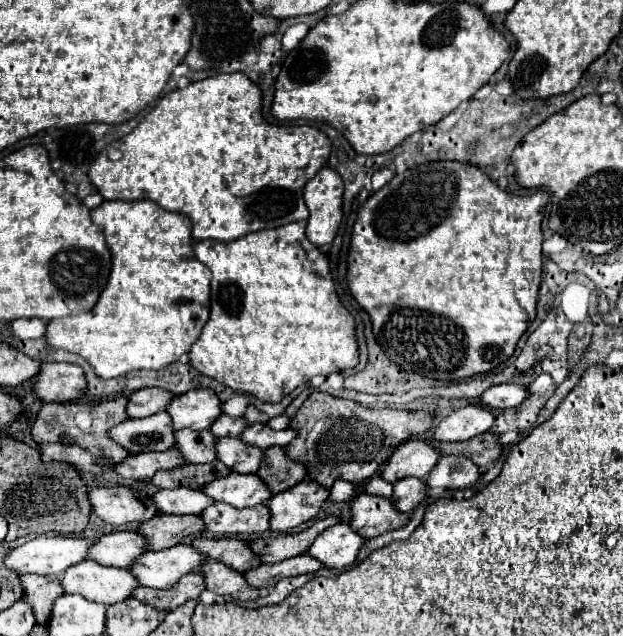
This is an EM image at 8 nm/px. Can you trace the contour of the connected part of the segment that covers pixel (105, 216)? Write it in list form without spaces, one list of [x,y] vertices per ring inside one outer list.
[[[142,199],[142,201],[104,201],[102,205],[98,205],[96,209],[92,209],[92,221],[96,223],[98,229],[104,231],[106,235],[106,243],[110,247],[110,253],[112,253],[112,271],[110,271],[110,279],[108,279],[108,285],[106,289],[102,291],[98,303],[92,307],[92,311],[88,313],[80,313],[80,315],[70,315],[70,317],[62,317],[62,319],[52,319],[48,323],[48,329],[46,329],[46,341],[52,345],[52,347],[58,347],[58,349],[66,349],[66,351],[72,351],[72,353],[78,353],[82,355],[92,367],[94,371],[102,377],[102,379],[112,379],[112,377],[120,377],[120,375],[126,375],[130,371],[136,371],[136,369],[162,369],[166,367],[168,363],[174,363],[178,361],[178,357],[182,353],[188,353],[192,343],[200,337],[202,333],[202,327],[206,325],[208,321],[208,315],[210,315],[210,279],[212,279],[212,273],[206,265],[202,265],[196,257],[194,257],[194,251],[192,251],[192,221],[190,217],[186,217],[184,213],[170,213],[162,207],[158,207],[156,203],[148,201],[148,199]]]

